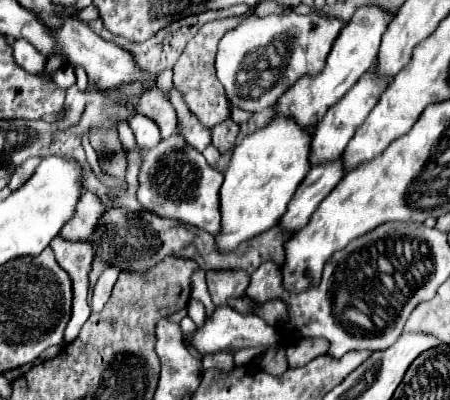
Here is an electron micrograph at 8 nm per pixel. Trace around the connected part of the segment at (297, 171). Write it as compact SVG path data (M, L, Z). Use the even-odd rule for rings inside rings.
M273 119L233 149L227 171L223 173L225 181L219 189L221 229L215 235L215 243L221 253L233 253L243 241L277 225L299 181L309 173L309 143L311 135L295 125L295 121Z

